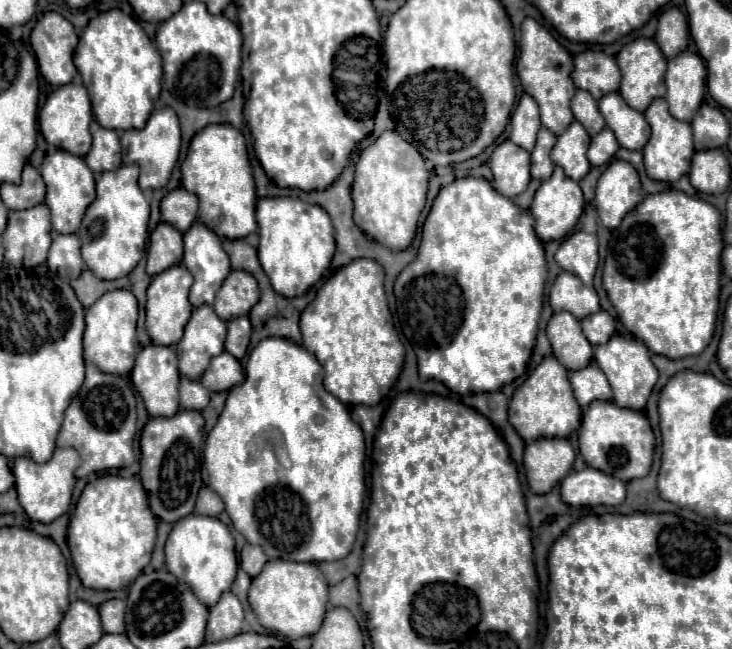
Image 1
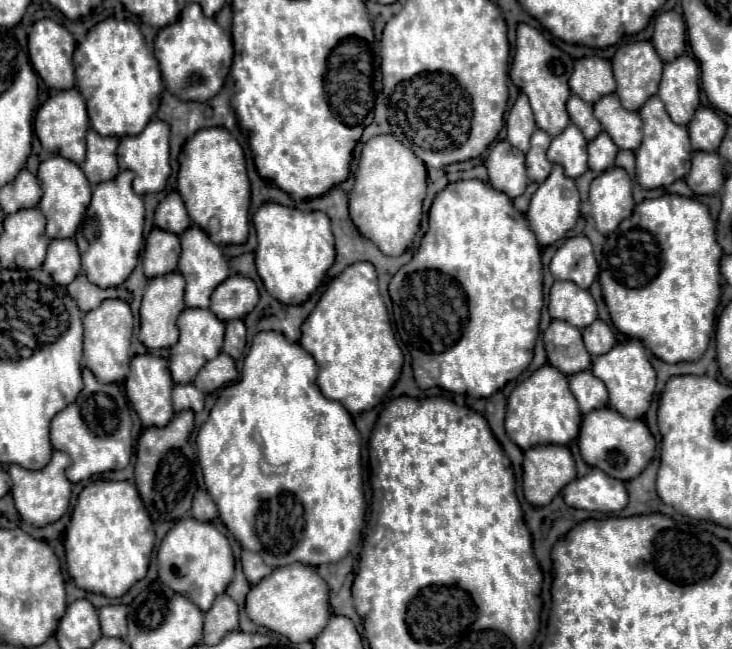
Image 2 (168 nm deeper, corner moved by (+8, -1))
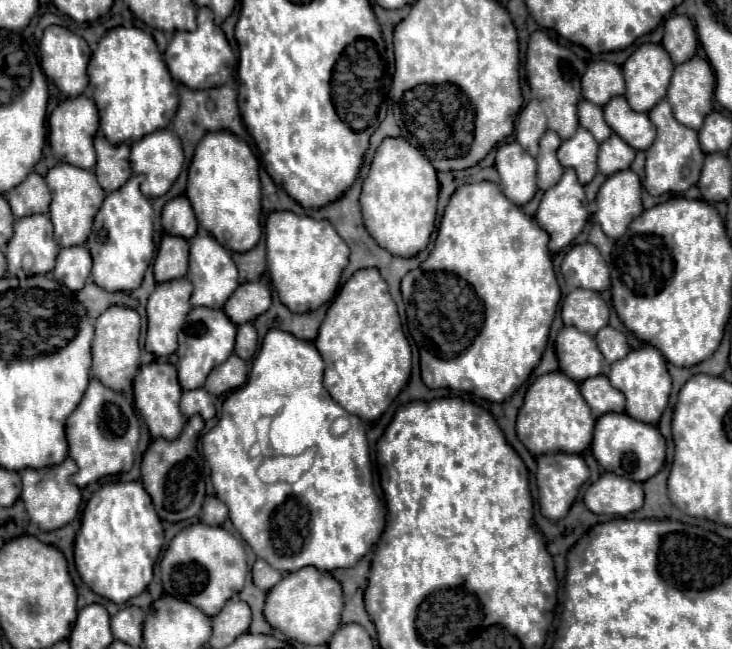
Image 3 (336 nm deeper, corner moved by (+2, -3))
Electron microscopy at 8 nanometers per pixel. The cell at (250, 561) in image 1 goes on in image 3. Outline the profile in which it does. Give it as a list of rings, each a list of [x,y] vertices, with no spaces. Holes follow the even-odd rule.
[[[258,559],[252,567],[252,577],[254,577],[254,585],[262,591],[268,591],[272,589],[280,579],[282,579],[282,573],[278,573],[276,569],[272,569],[266,561]]]

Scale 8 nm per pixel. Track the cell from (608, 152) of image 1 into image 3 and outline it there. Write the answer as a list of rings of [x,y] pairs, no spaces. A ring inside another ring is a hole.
[[[610,135],[604,143],[600,143],[598,151],[598,171],[604,175],[612,175],[616,171],[628,169],[634,159],[634,149],[626,145],[618,135]]]

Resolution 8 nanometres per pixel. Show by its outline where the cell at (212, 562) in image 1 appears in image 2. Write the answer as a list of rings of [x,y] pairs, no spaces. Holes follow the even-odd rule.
[[[180,519],[176,527],[168,531],[158,549],[158,575],[160,581],[172,591],[194,599],[200,611],[208,611],[216,595],[224,593],[228,583],[234,579],[234,553],[230,541],[212,525],[196,519]]]

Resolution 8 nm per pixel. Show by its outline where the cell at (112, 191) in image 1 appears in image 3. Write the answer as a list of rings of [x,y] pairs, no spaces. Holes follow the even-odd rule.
[[[132,175],[130,181],[122,189],[116,189],[114,193],[106,195],[100,211],[94,217],[94,225],[92,225],[90,237],[86,241],[86,249],[90,251],[92,261],[94,261],[92,279],[98,287],[102,287],[106,291],[132,291],[132,289],[138,289],[142,279],[144,279],[144,273],[146,273],[146,269],[148,269],[148,265],[154,257],[154,241],[152,241],[154,211],[152,211],[150,199],[140,193],[140,183],[142,181],[144,181],[144,177]]]

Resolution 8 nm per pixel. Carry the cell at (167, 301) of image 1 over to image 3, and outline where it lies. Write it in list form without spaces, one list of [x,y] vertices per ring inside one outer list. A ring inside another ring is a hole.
[[[174,279],[156,285],[154,293],[148,297],[146,313],[148,313],[148,333],[146,333],[146,351],[154,355],[170,355],[178,349],[178,329],[182,329],[182,321],[186,313],[192,309],[190,305],[192,285],[188,279]]]

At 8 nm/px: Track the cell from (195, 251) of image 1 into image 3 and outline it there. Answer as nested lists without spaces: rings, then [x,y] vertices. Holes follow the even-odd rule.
[[[198,233],[190,239],[190,269],[188,275],[190,283],[194,285],[192,291],[192,305],[194,307],[210,307],[210,309],[222,309],[226,303],[226,297],[240,285],[238,281],[238,269],[230,257],[230,251],[224,249],[212,235]]]

